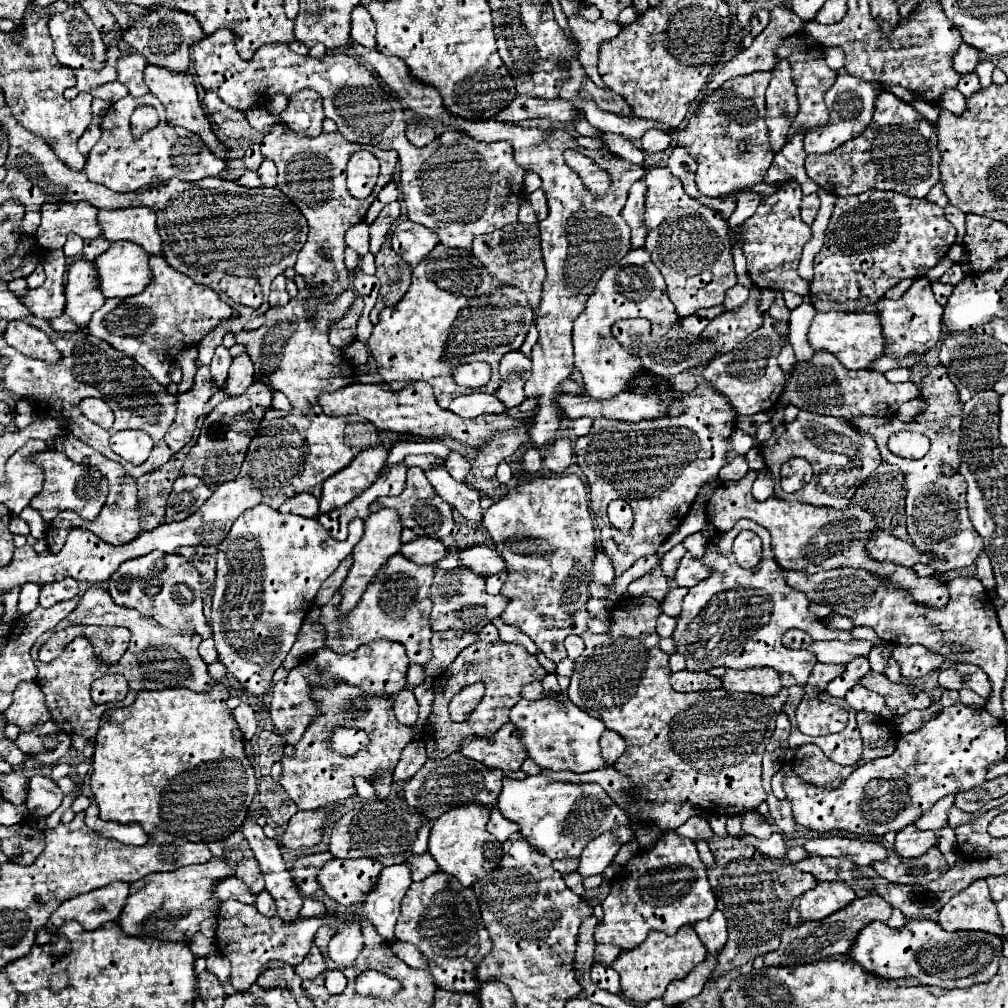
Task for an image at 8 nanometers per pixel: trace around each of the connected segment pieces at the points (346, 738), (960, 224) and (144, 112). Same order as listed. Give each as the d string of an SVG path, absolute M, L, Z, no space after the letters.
M332 727L330 731L330 741L328 747L344 757L352 757L356 755L360 749L364 749L370 743L370 737L366 731L356 729L356 727Z
M946 205L944 207L944 215L952 221L952 225L956 227L956 231L958 231L958 237L956 239L960 239L958 243L962 243L962 237L964 237L964 233L966 233L966 227L964 227L964 213L958 209L958 207L954 207L954 205Z
M140 105L140 107L132 113L130 123L132 123L132 133L134 133L136 137L140 137L140 135L146 133L148 129L156 127L156 123L158 123L158 113L156 113L152 107L148 107L148 105Z

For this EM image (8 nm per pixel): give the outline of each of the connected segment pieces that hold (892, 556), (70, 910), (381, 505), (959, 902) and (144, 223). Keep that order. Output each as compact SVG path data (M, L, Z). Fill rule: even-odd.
M878 531L870 537L866 549L870 551L870 557L878 561L892 561L896 565L914 567L916 563L928 563L934 559L934 553L920 551L914 543L902 541L888 531Z
M114 881L106 887L100 887L98 891L90 891L86 895L68 899L48 919L46 929L52 931L68 921L78 921L84 929L96 929L102 923L118 919L124 907L126 895L128 895L128 883Z
M410 467L408 469L408 477L406 477L406 487L398 497L380 497L370 505L370 511L378 511L378 509L394 509L400 515L400 521L404 527L412 529L416 535L426 535L426 537L438 537L444 539L448 535L456 535L458 533L458 525L454 521L452 515L452 507L436 495L434 487L430 487L430 483L426 483L426 475L422 475L422 469L418 467Z
M976 879L964 891L956 893L938 911L936 921L946 931L978 929L978 931L1002 935L1002 925L998 923L998 911L988 895L988 887L984 879Z
M150 207L102 209L98 219L108 241L132 241L142 245L148 255L162 255L162 237L158 235L156 213Z

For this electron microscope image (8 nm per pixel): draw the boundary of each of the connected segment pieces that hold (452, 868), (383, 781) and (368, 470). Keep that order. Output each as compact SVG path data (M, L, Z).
M462 805L432 821L428 853L436 859L444 873L454 875L464 887L472 887L478 879L494 871L502 861L502 843L486 831L488 815L490 809L486 805Z
M382 773L380 777L376 777L372 781L374 789L376 789L376 795L378 799L386 799L388 793L390 793L390 785L392 785L392 773Z
M378 441L376 447L358 453L350 467L344 467L338 475L326 479L320 495L320 513L328 513L334 507L344 507L362 491L366 491L378 479L386 457L388 451Z

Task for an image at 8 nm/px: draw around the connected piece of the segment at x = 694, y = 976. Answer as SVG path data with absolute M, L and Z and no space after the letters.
M708 955L706 961L702 961L700 965L696 965L696 967L688 973L688 977L678 979L678 981L672 981L672 983L668 985L662 1001L664 1001L666 1005L674 1007L674 1005L678 1005L678 1003L682 1003L682 1001L688 1001L688 999L696 997L696 995L702 991L704 983L706 983L706 975L710 975L710 971L714 969L714 957L716 957L716 955Z

